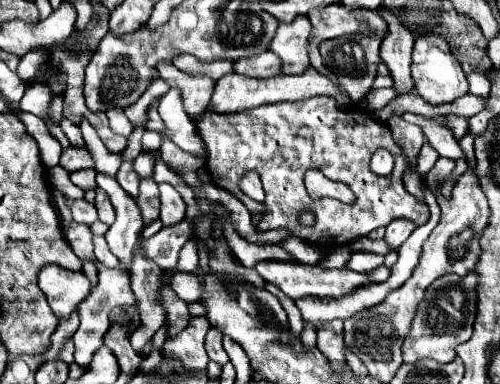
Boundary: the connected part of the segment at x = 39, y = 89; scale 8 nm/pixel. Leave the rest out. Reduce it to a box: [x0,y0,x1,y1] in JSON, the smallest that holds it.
[21,83,55,121]

